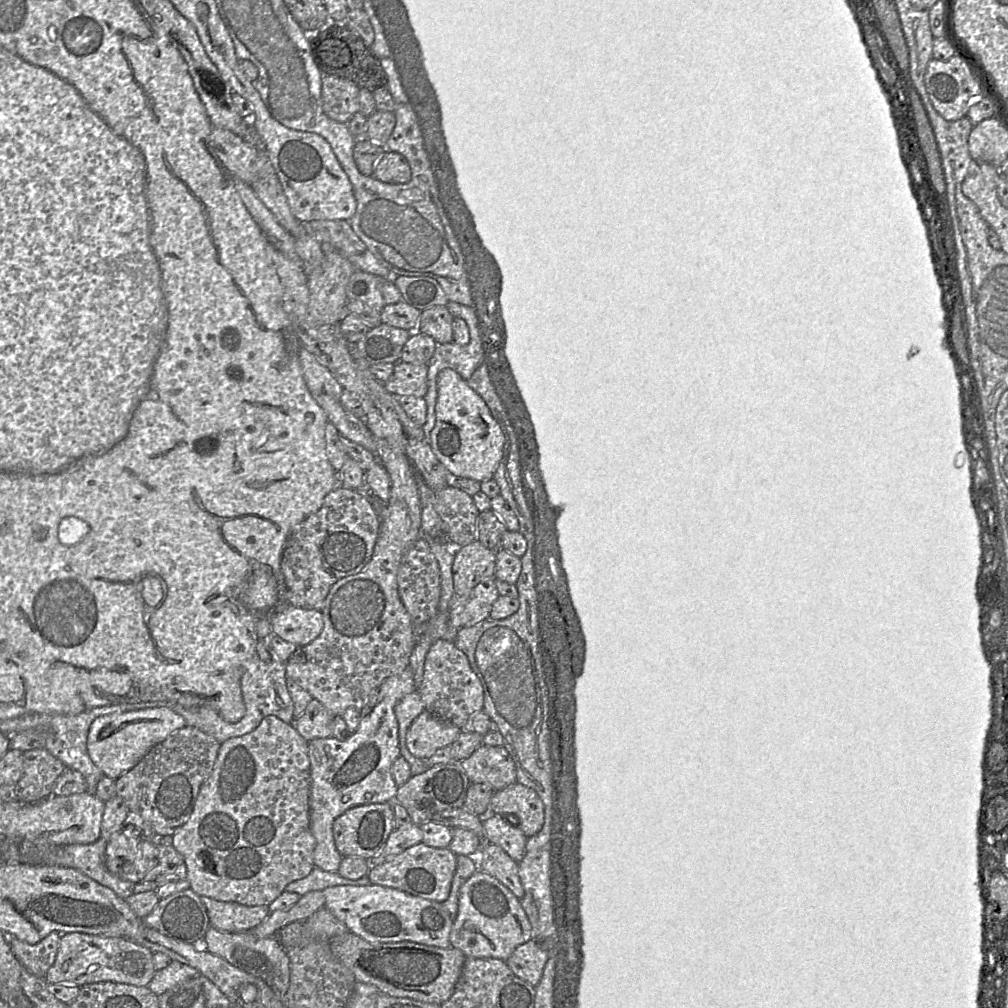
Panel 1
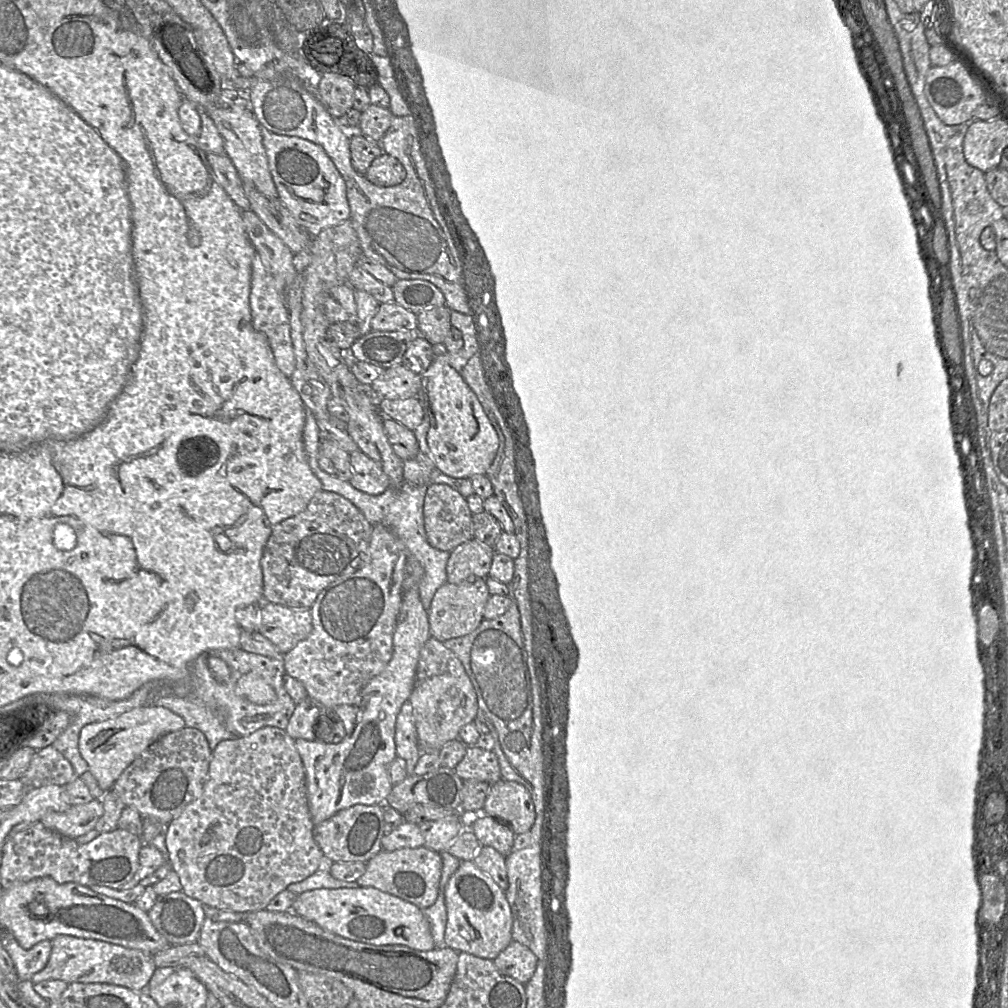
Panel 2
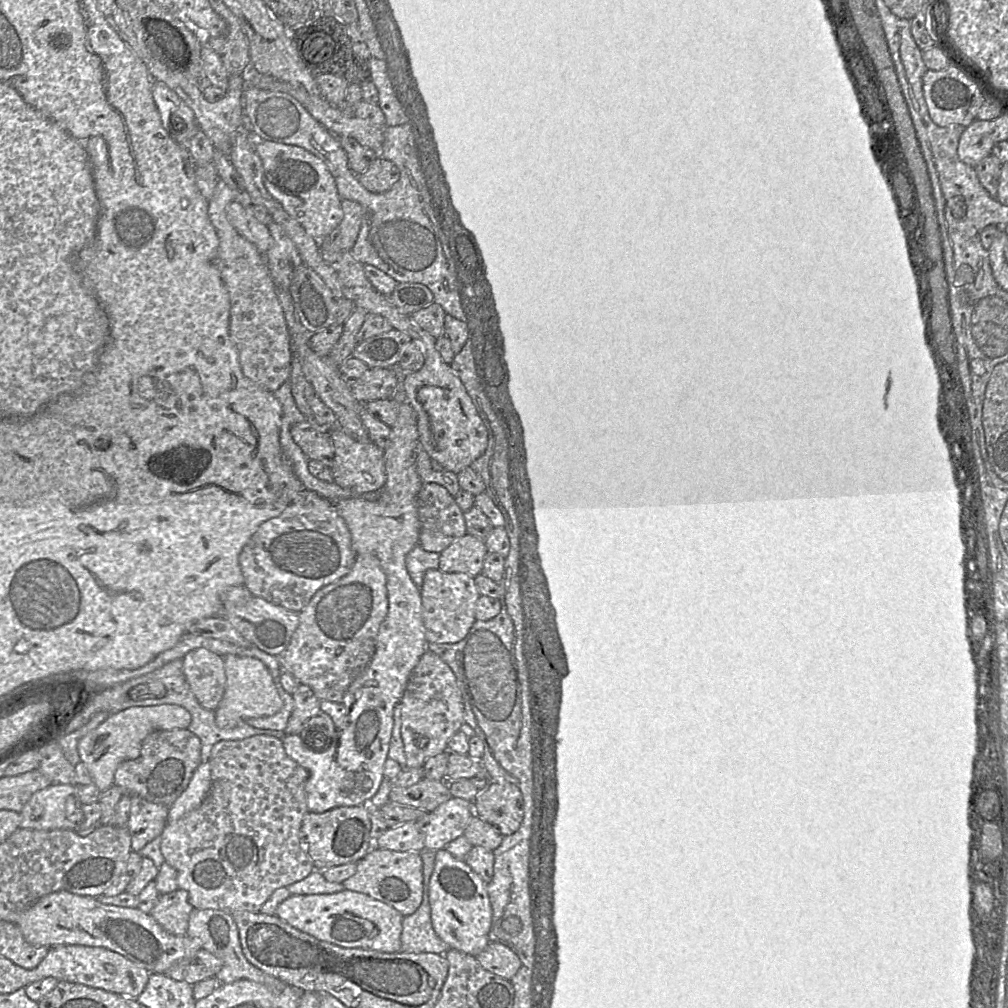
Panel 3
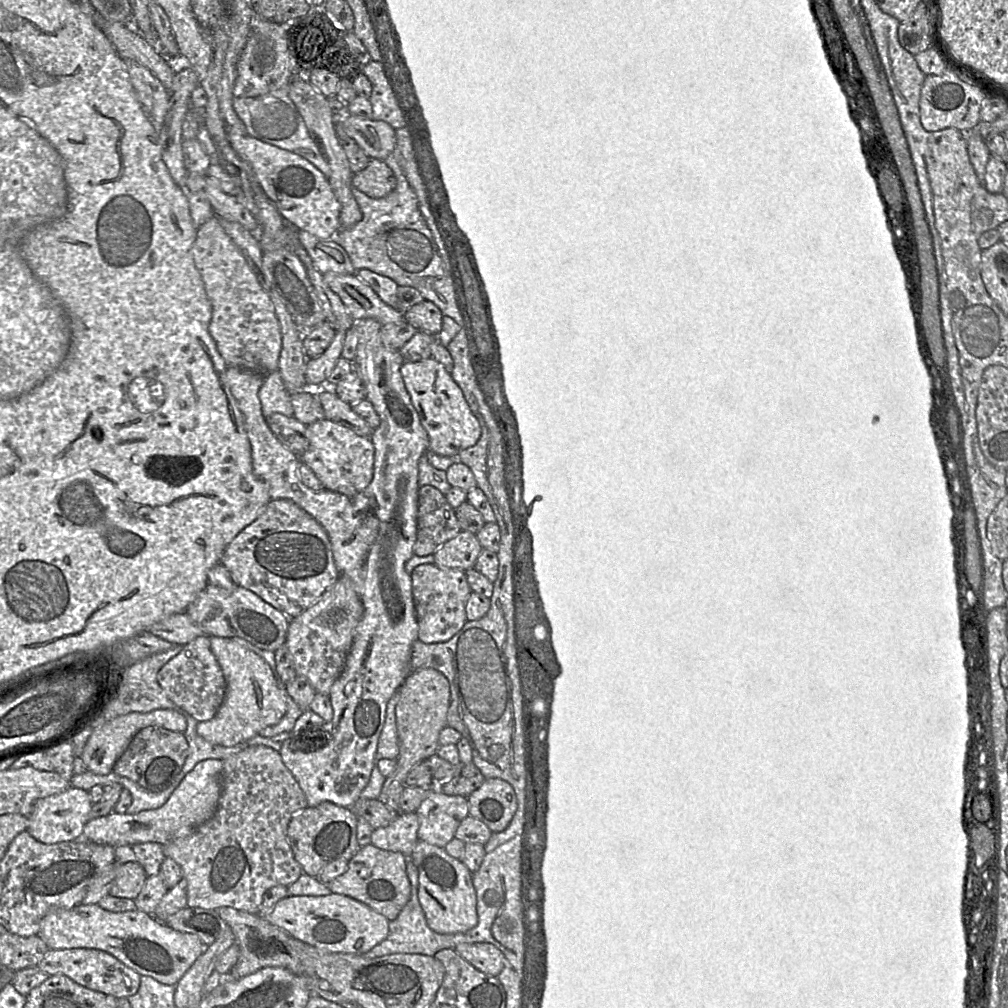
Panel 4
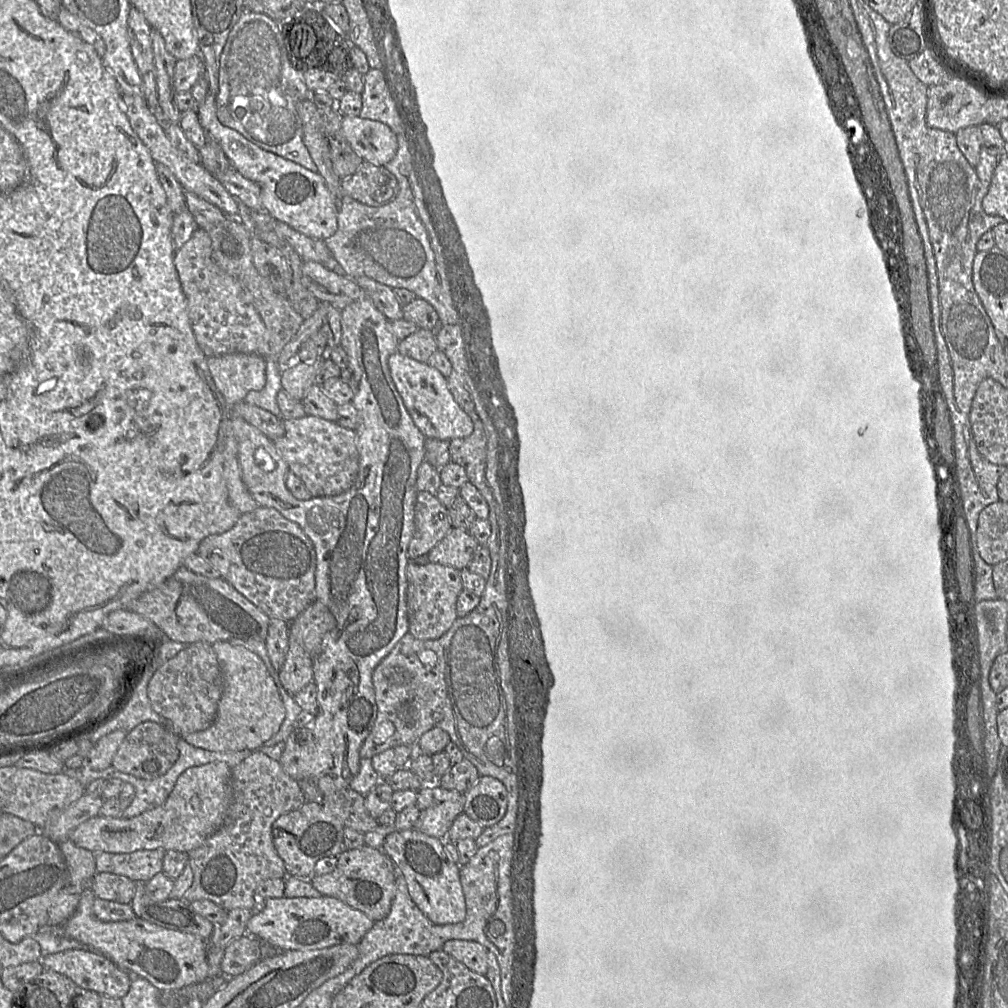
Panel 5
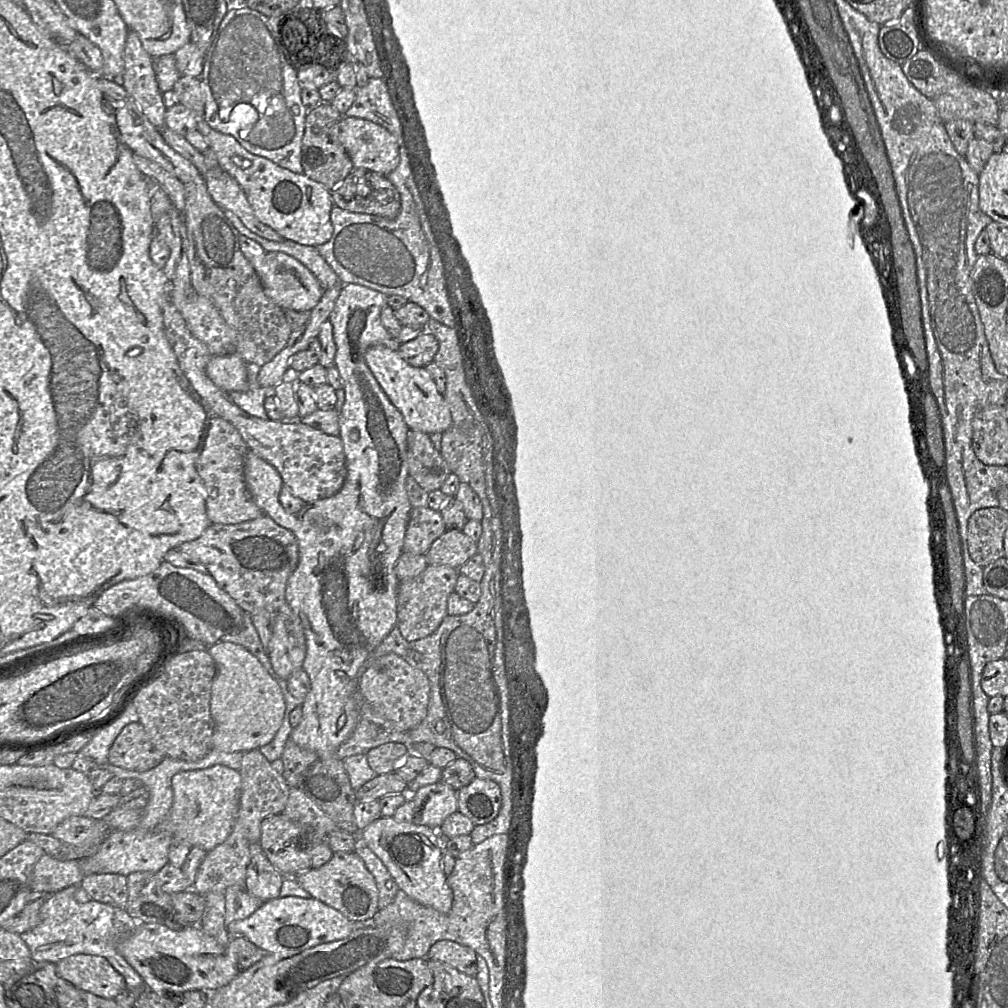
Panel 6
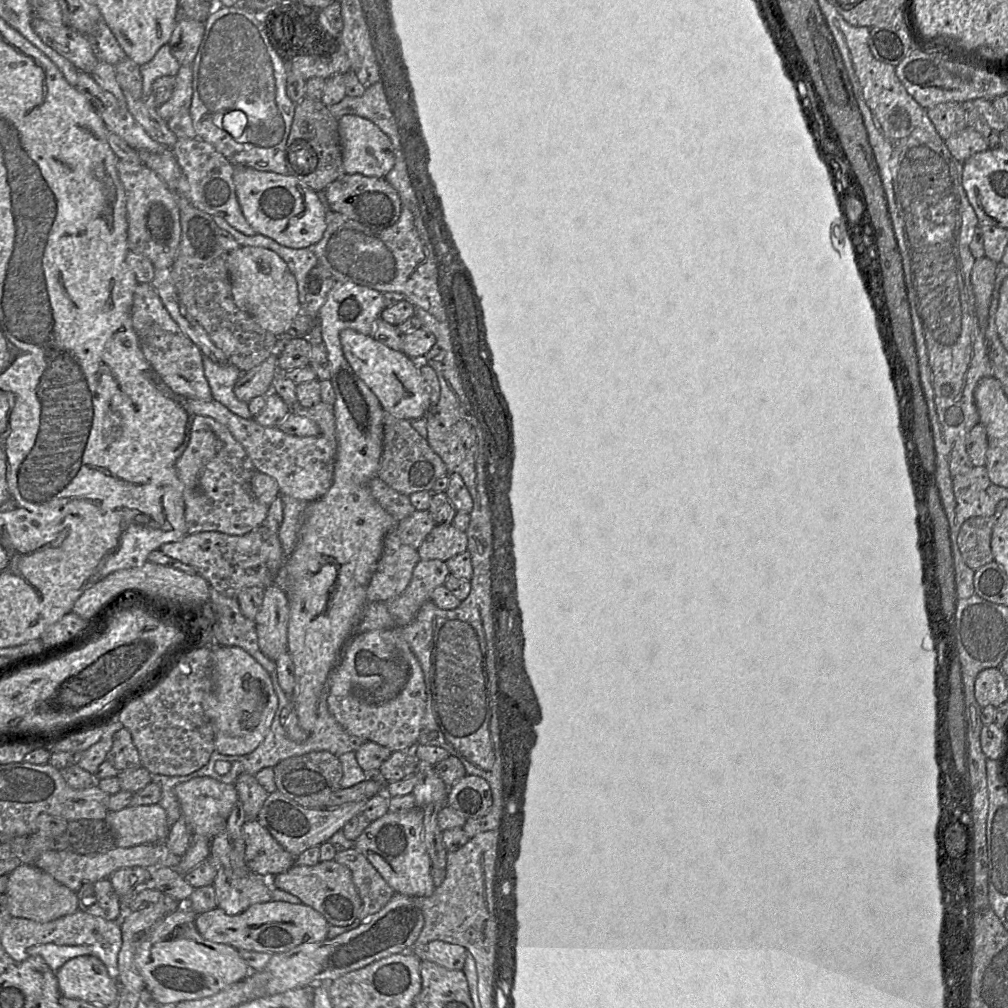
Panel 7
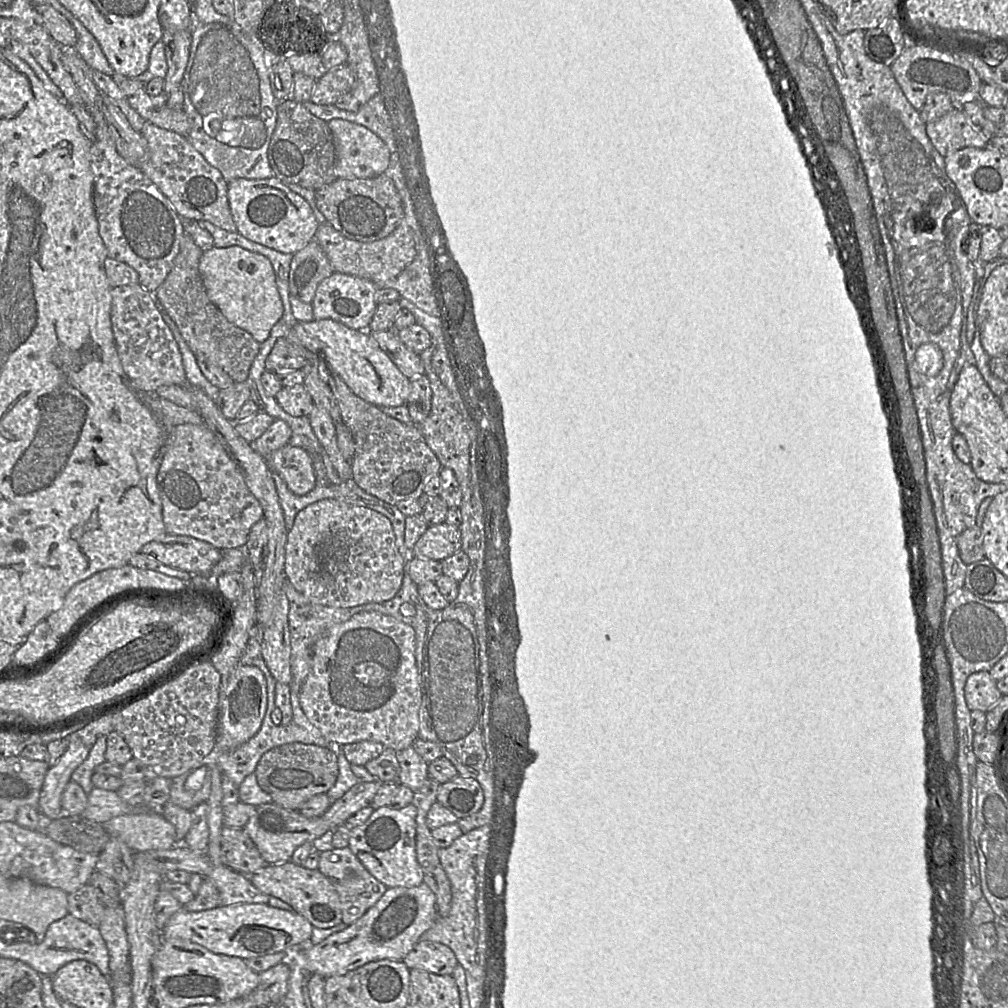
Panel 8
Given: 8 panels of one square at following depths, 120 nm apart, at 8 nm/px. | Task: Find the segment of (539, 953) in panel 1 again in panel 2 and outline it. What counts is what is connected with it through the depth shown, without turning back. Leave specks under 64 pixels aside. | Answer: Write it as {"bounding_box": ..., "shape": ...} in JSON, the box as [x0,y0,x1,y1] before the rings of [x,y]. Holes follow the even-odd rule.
{"bounding_box":[493,940,538,984],"shape":[[[514,940],[493,960],[503,974],[522,984],[533,977],[537,962],[538,958],[529,948]]]}

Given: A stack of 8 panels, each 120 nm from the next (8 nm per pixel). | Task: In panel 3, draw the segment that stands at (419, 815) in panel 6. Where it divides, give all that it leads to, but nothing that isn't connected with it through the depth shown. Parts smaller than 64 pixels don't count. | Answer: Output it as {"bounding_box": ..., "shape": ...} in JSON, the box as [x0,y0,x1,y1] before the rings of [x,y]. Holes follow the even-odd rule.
{"bounding_box":[415,797,473,851],"shape":[[[452,797],[415,823],[422,835],[425,849],[439,851],[463,835],[473,816],[473,802]]]}

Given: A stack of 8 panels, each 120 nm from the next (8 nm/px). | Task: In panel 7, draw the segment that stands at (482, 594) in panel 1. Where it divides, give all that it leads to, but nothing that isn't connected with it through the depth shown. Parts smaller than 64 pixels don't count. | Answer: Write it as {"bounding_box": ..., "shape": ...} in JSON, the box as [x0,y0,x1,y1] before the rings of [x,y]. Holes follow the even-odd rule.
{"bounding_box":[386,559,449,627],"shape":[[[420,559],[406,589],[386,601],[389,614],[397,627],[405,627],[414,619],[420,607],[431,599],[433,590],[444,585],[449,573],[447,564],[442,560]]]}

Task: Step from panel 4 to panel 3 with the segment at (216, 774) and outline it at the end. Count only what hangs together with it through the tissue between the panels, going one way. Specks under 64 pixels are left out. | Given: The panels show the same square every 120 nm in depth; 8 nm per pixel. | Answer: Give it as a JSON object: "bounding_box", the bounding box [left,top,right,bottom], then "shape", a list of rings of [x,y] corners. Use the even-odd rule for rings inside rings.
{"bounding_box":[167,762,211,823],"shape":[[[202,762],[182,794],[168,807],[167,823],[175,822],[196,809],[204,801],[211,788],[211,769],[209,762]]]}

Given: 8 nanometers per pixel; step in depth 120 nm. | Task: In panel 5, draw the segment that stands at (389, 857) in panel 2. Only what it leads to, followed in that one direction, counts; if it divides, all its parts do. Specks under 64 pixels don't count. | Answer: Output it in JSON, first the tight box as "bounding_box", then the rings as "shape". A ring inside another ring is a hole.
{"bounding_box":[309,846,396,922],"shape":[[[368,846],[344,851],[337,857],[337,865],[332,872],[313,875],[309,881],[322,896],[338,899],[374,922],[389,914],[396,892],[395,865],[382,849]]]}

